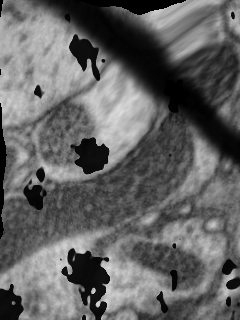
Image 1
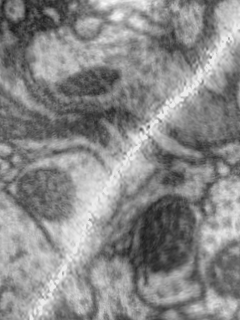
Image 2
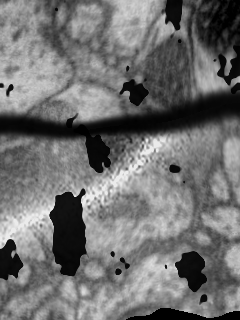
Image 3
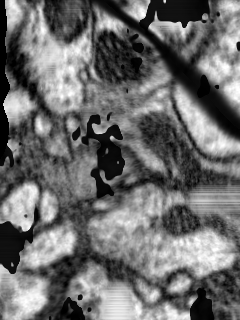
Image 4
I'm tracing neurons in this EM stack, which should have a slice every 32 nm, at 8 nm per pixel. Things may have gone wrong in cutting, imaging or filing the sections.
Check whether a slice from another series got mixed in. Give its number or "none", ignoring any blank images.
none

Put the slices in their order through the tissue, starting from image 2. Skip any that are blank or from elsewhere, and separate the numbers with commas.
2, 4, 3, 1

